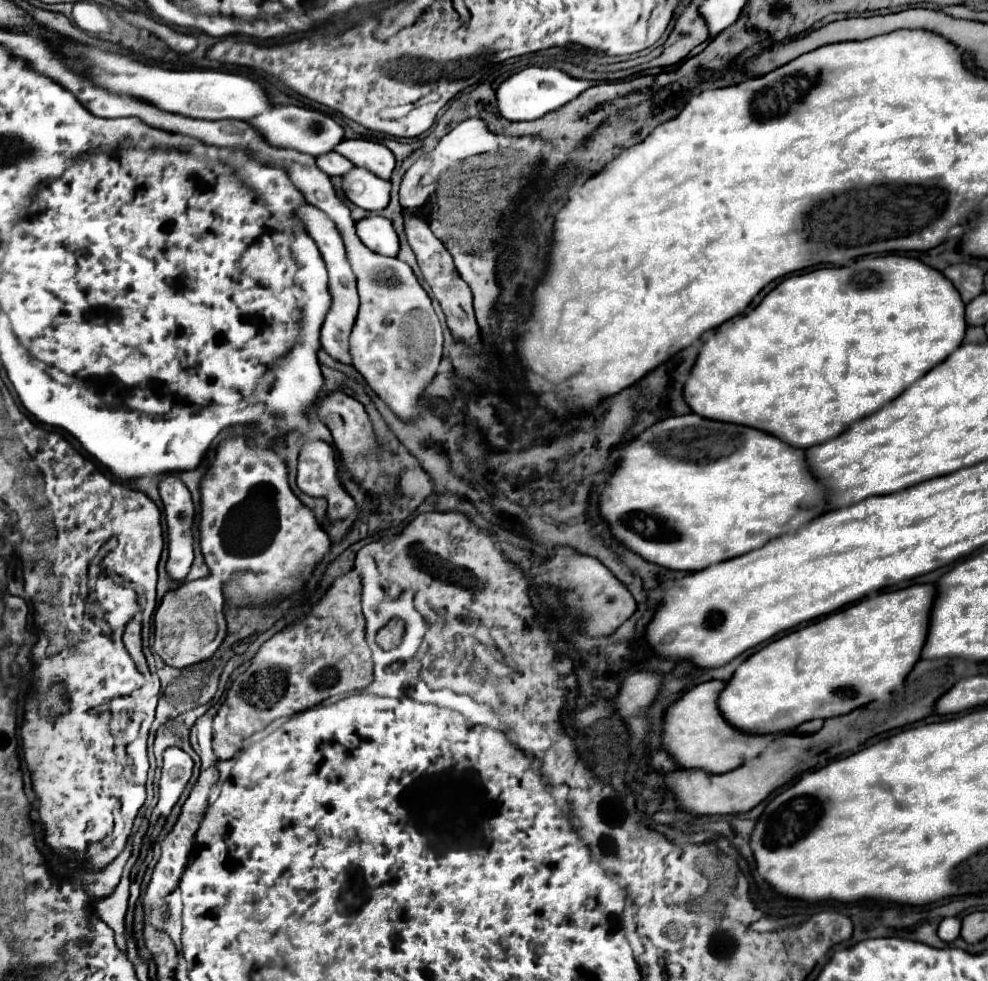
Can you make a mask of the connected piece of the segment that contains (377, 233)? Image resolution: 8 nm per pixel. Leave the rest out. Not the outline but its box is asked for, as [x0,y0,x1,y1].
[356,215,400,257]

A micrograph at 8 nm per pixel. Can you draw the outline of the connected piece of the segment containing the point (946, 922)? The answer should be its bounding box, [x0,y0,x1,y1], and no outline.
[938,917,960,943]

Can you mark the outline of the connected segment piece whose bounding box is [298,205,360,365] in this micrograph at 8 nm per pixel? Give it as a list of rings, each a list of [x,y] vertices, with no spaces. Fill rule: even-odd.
[[[304,205],[300,209],[300,219],[302,223],[306,225],[310,237],[316,241],[324,261],[326,261],[326,267],[328,267],[328,277],[330,277],[330,295],[332,295],[332,307],[326,315],[326,321],[322,325],[322,345],[324,345],[324,351],[344,363],[344,365],[352,365],[352,357],[350,357],[350,333],[352,333],[352,327],[354,327],[354,319],[356,319],[356,313],[358,313],[358,291],[356,291],[356,277],[354,277],[354,271],[348,263],[348,257],[346,257],[346,249],[344,249],[344,241],[342,241],[342,235],[338,235],[338,227],[334,225],[334,221],[330,221],[330,217],[324,217],[324,213],[320,209],[314,209],[312,205]]]

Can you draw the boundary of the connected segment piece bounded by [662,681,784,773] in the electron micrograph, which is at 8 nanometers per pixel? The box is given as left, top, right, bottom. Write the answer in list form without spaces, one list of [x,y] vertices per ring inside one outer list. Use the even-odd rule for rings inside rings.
[[[726,681],[700,683],[688,693],[684,693],[666,711],[662,745],[678,761],[682,769],[704,769],[708,773],[728,773],[736,767],[742,767],[742,763],[758,757],[758,753],[762,753],[762,749],[770,741],[784,735],[784,733],[754,735],[754,733],[744,733],[734,725],[728,725],[718,707],[718,697],[724,687]]]

